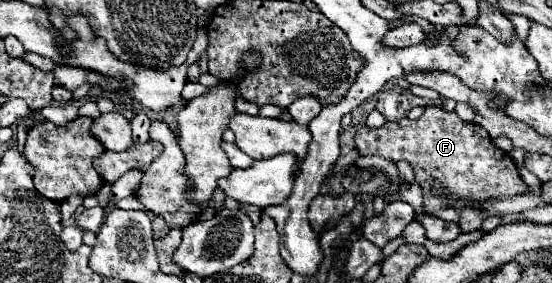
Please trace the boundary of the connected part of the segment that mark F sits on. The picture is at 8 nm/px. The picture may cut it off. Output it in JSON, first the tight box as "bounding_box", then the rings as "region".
{"bounding_box":[356,105,528,233],"region":[[[428,105],[420,119],[404,118],[387,122],[378,129],[362,127],[356,133],[356,147],[360,155],[380,155],[394,163],[400,159],[408,161],[422,191],[428,189],[428,177],[436,177],[436,181],[440,181],[448,193],[456,193],[456,197],[468,197],[468,205],[464,205],[464,209],[456,209],[456,205],[444,205],[440,197],[424,193],[426,213],[438,215],[444,209],[454,209],[460,215],[458,223],[462,233],[472,233],[482,227],[480,213],[472,209],[472,201],[488,201],[488,197],[510,197],[528,191],[512,157],[492,143],[486,129],[480,129],[480,125],[468,125],[454,111],[448,113],[436,105]]]}

